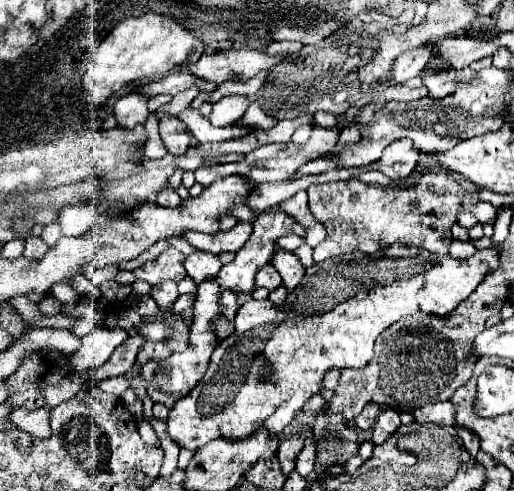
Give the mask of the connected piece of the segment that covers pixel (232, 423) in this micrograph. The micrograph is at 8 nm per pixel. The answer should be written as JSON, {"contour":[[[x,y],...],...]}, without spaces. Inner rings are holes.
{"contour":[[[396,242],[388,248],[376,250],[374,254],[352,252],[340,258],[328,258],[308,270],[302,282],[286,296],[282,306],[276,306],[270,300],[246,300],[236,314],[236,330],[220,342],[214,350],[210,366],[204,378],[196,388],[178,400],[168,414],[166,426],[168,436],[188,450],[198,450],[210,440],[246,440],[256,434],[258,428],[266,428],[270,434],[282,432],[294,416],[302,410],[304,402],[310,396],[318,394],[324,384],[328,370],[338,368],[362,368],[372,358],[372,346],[378,334],[390,324],[398,322],[402,316],[414,314],[418,310],[432,314],[452,312],[462,300],[476,290],[484,280],[486,272],[492,272],[498,266],[498,248],[476,250],[470,258],[458,260],[452,256],[440,258],[424,248],[406,246]],[[268,366],[268,376],[262,378],[262,372]]]}

